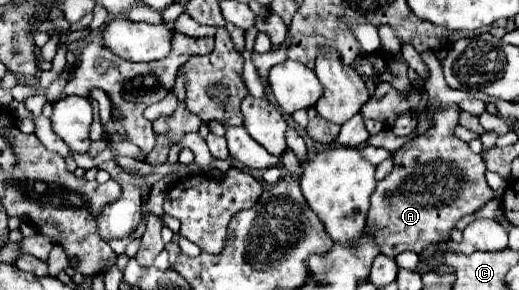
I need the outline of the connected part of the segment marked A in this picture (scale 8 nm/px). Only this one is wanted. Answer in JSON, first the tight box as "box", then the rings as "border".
{"box":[367,51,497,257],"border":[[[433,51],[421,53],[425,65],[429,67],[429,81],[425,83],[425,91],[439,99],[441,111],[435,115],[435,123],[417,139],[409,141],[399,153],[395,153],[393,171],[379,181],[379,187],[371,195],[371,207],[367,215],[367,229],[375,231],[377,245],[387,257],[397,257],[403,251],[421,253],[425,245],[441,241],[449,235],[449,229],[455,223],[475,213],[485,205],[487,199],[497,197],[487,189],[485,181],[485,163],[481,155],[475,155],[465,141],[455,135],[455,127],[459,125],[459,107],[457,101],[469,96],[485,102],[495,99],[482,91],[453,91],[447,87],[441,71],[441,63]]]}

